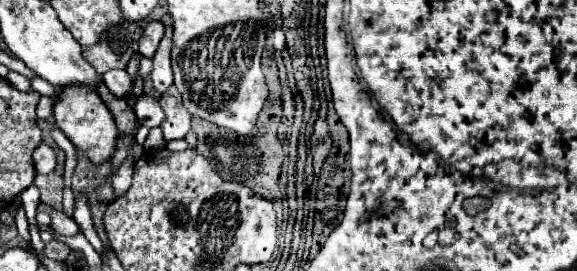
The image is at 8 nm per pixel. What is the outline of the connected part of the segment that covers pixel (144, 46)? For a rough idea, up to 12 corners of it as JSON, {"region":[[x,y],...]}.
{"region":[[148,22],[138,40],[140,54],[152,58],[164,24]]}

